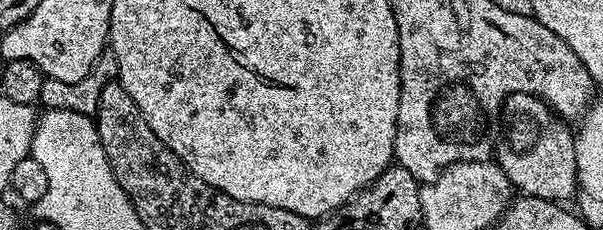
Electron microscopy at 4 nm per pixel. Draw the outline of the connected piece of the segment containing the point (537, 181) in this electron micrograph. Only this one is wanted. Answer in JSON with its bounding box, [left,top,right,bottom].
[494,93,579,203]

